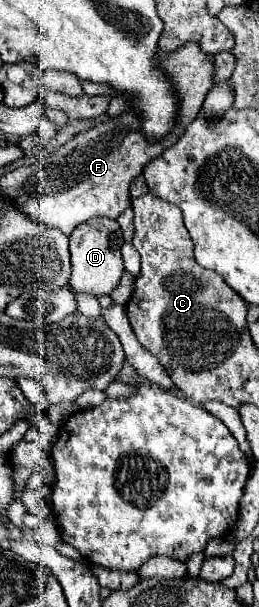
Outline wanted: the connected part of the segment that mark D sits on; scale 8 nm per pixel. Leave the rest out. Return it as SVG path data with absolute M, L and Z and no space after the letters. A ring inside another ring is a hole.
M92 218L90 222L82 222L74 228L70 234L70 256L72 256L72 276L70 286L78 292L88 292L92 296L110 296L110 292L116 288L124 264L120 248L124 244L122 230L116 220L110 218Z

